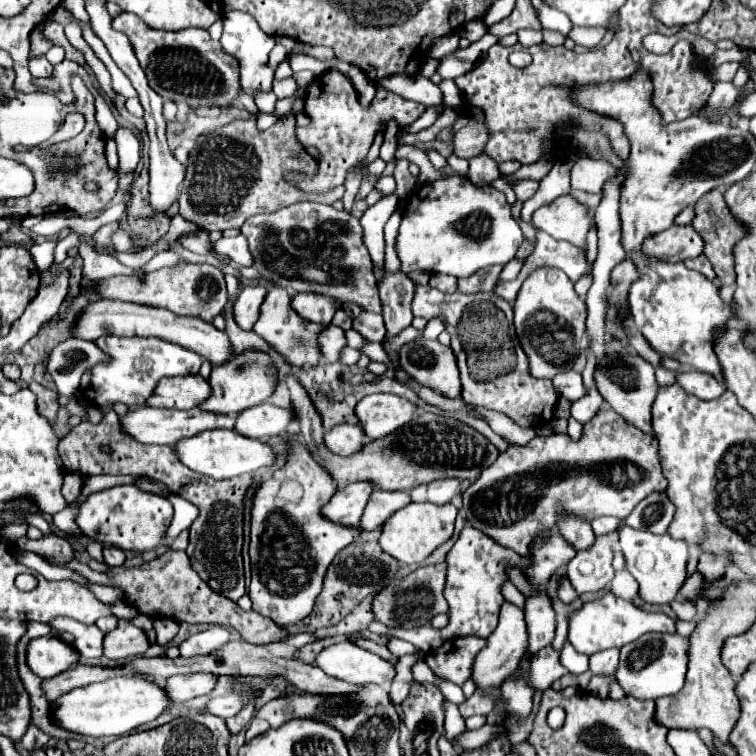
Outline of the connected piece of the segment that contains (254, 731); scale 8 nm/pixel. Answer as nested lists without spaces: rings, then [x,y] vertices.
[[[255,717],[255,719],[251,721],[249,729],[247,729],[247,739],[253,739],[253,737],[257,737],[257,735],[265,733],[267,729],[269,729],[269,723],[267,723],[267,721],[263,721],[263,719],[259,719],[259,717]]]

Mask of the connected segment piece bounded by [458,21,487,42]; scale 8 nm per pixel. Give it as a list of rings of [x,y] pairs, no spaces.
[[[473,21],[467,23],[458,31],[467,31],[467,39],[470,42],[479,40],[487,31],[487,27],[483,21]]]

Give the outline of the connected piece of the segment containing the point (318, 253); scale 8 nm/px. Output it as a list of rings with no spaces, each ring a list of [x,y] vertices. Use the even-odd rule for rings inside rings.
[[[295,203],[275,213],[249,217],[241,233],[249,241],[255,269],[265,279],[289,291],[315,291],[381,313],[373,263],[363,243],[363,227],[349,211],[319,203]]]

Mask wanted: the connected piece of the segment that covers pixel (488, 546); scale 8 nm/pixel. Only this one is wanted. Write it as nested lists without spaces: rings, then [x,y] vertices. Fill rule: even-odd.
[[[465,527],[459,533],[459,539],[455,541],[453,549],[447,553],[447,565],[449,565],[447,567],[447,585],[445,585],[445,599],[449,603],[449,625],[447,627],[435,629],[431,625],[423,625],[423,627],[413,627],[413,629],[389,629],[389,627],[373,621],[369,629],[375,627],[375,633],[409,641],[425,653],[435,647],[441,647],[451,637],[461,637],[461,635],[489,637],[493,633],[493,629],[497,627],[499,607],[503,603],[501,585],[507,579],[505,569],[507,567],[519,567],[519,569],[527,567],[529,559],[499,545],[495,539],[491,539],[483,531],[479,531],[475,527]]]

